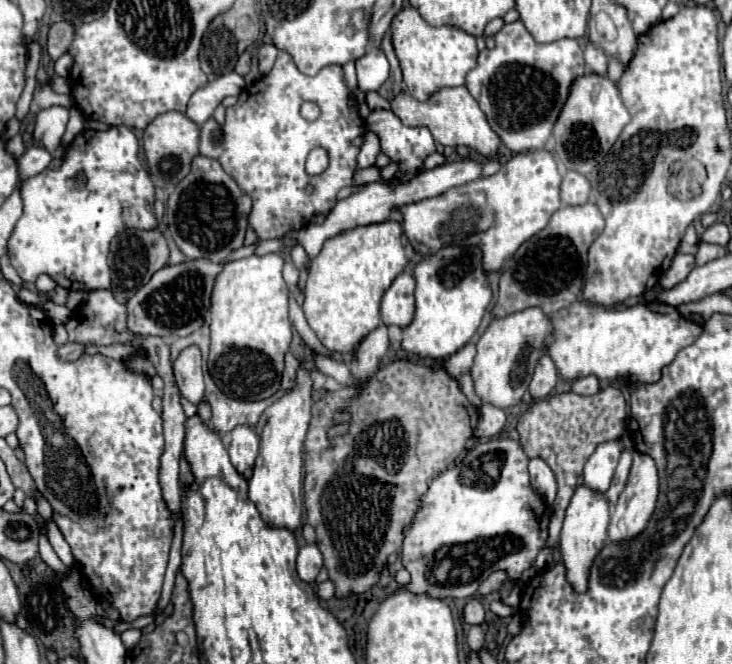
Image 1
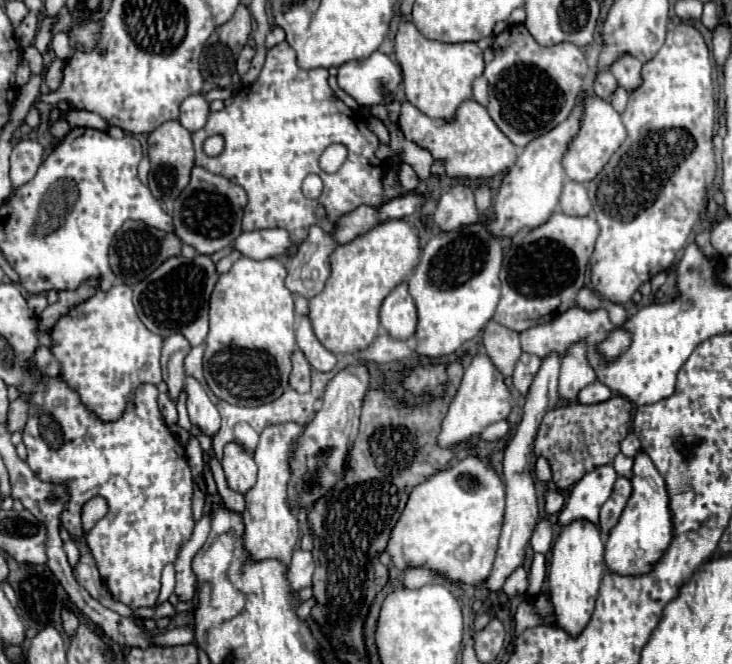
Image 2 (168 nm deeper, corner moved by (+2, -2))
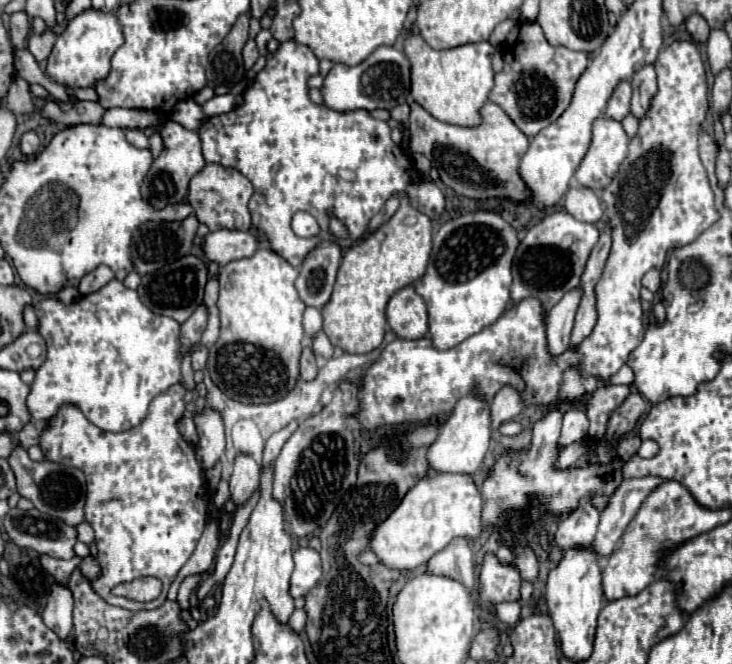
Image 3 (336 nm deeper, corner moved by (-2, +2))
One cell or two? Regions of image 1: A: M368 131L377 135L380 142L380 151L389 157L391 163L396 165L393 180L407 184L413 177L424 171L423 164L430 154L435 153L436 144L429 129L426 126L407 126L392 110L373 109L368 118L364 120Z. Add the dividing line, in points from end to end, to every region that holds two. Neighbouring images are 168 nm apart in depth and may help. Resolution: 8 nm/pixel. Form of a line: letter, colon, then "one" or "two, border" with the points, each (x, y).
A: one

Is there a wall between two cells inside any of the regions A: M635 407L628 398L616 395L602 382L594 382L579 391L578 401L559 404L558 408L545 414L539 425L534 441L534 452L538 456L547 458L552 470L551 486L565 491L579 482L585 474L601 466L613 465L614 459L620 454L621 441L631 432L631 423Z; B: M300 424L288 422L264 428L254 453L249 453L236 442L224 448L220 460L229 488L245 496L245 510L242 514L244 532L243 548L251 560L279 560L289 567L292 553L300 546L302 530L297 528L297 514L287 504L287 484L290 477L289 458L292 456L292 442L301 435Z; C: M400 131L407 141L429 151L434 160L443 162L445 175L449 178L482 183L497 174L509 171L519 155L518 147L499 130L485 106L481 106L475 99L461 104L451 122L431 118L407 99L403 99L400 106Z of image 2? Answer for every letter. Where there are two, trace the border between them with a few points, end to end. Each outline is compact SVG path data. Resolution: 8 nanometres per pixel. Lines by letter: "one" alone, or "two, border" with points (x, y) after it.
A: two, border (614, 393), (611, 397), (598, 403), (584, 404), (578, 401)
B: two, border (253, 453), (254, 463), (257, 467), (255, 483), (244, 495)
C: one

